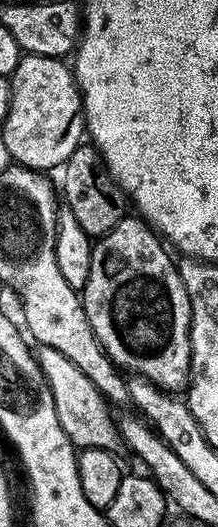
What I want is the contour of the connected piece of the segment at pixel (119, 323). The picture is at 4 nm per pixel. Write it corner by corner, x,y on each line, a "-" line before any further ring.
126,214
109,233
102,236
92,245
91,270
87,274
87,282
80,293
81,302
85,306
87,322
95,334
95,338
100,342
101,349
118,368
133,376
144,376
146,380
150,380
150,382
156,384
158,388
164,390
166,393
177,394
180,393
180,388
182,391
189,382
189,367
191,366
191,338
189,337
191,302
189,301
189,295
185,289
183,278
177,273
177,264
175,260
169,257
170,249
163,243
162,237
154,229
150,228
144,219
138,218
136,215
133,215
133,217
132,215

